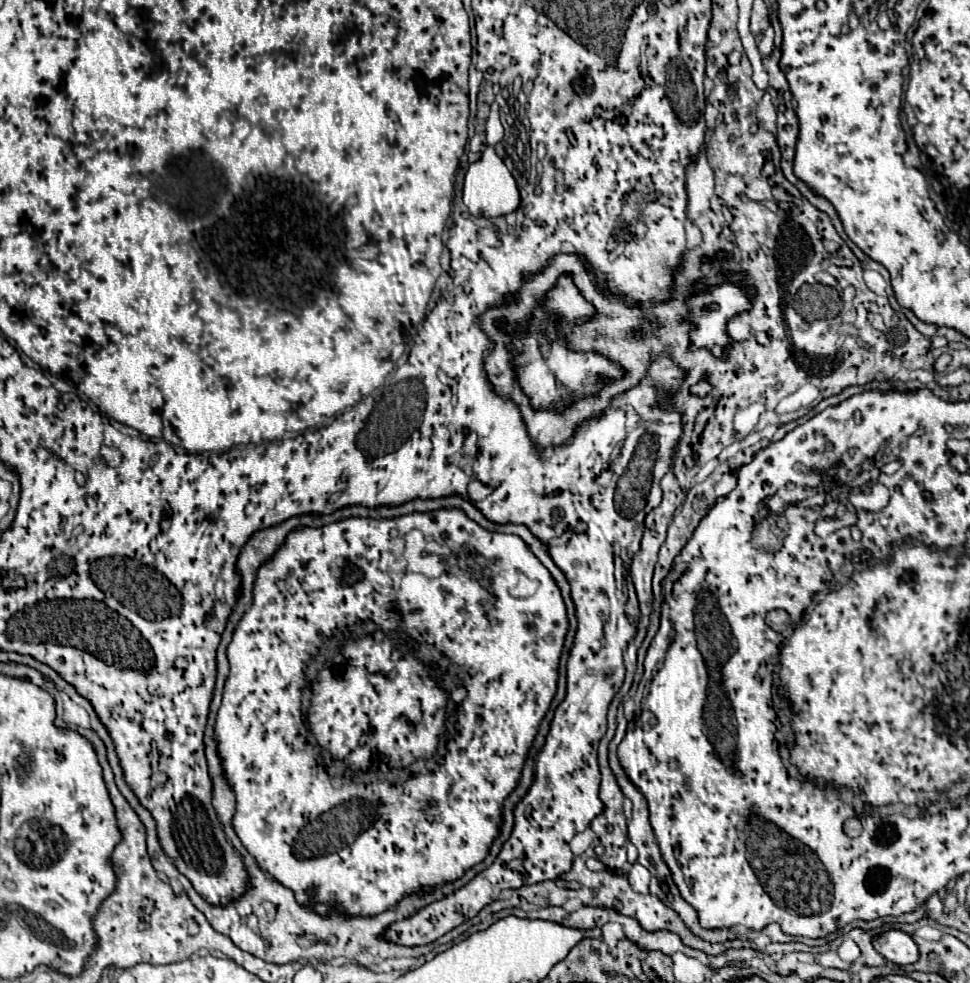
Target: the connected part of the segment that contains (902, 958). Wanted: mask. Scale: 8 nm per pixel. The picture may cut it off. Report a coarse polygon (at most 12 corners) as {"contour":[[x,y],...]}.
{"contour":[[901,930],[873,938],[873,948],[899,966],[919,958],[917,944]]}

